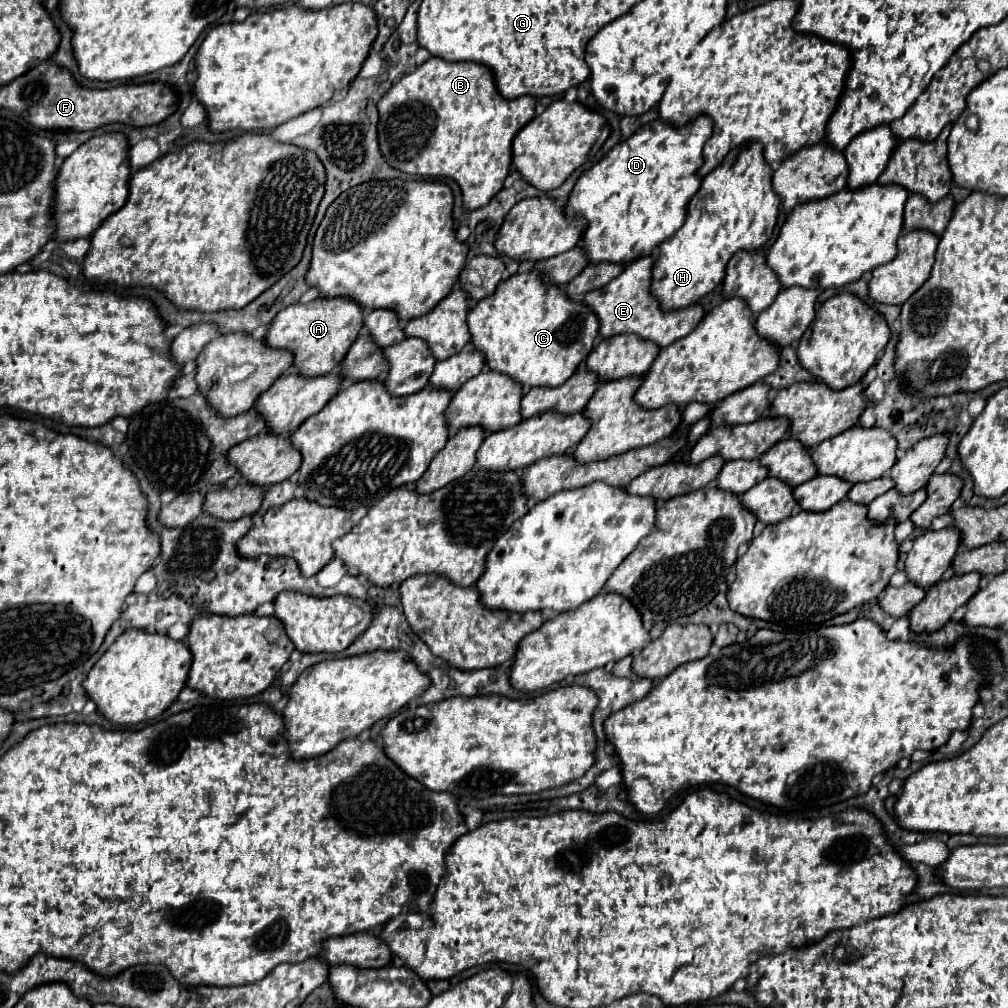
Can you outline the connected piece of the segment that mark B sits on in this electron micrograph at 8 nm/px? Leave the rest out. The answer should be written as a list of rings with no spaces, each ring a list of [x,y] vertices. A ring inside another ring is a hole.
[[[431,56],[427,62],[415,68],[415,72],[403,76],[393,88],[379,100],[379,148],[385,162],[405,174],[423,176],[429,180],[451,178],[459,184],[463,194],[463,210],[473,212],[485,206],[493,194],[503,188],[503,180],[511,168],[511,142],[515,134],[535,116],[535,98],[521,96],[517,100],[505,100],[495,90],[491,70],[475,62],[447,62]]]

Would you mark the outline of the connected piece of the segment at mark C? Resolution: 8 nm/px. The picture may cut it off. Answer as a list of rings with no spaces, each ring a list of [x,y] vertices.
[[[537,272],[513,274],[511,278],[499,282],[497,290],[491,296],[479,300],[475,306],[469,308],[467,326],[471,334],[471,346],[485,356],[489,370],[505,374],[525,388],[557,388],[567,382],[577,366],[591,352],[597,336],[597,316],[589,312],[587,306],[571,302],[561,288],[543,286]]]

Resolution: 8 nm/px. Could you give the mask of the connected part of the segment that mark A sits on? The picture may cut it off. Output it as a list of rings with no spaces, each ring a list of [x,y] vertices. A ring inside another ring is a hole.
[[[317,298],[307,304],[293,304],[283,308],[269,324],[265,344],[277,350],[289,350],[293,354],[295,372],[303,378],[317,378],[333,372],[349,346],[361,330],[363,310],[357,310],[347,298]]]

